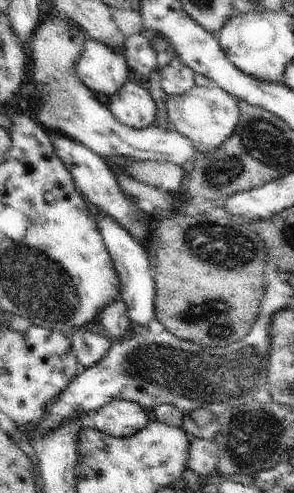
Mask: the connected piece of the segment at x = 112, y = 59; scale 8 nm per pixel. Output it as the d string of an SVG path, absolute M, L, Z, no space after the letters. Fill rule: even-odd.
M91 39L85 50L77 74L96 92L113 98L131 81L131 67L125 54L113 50L111 46Z

